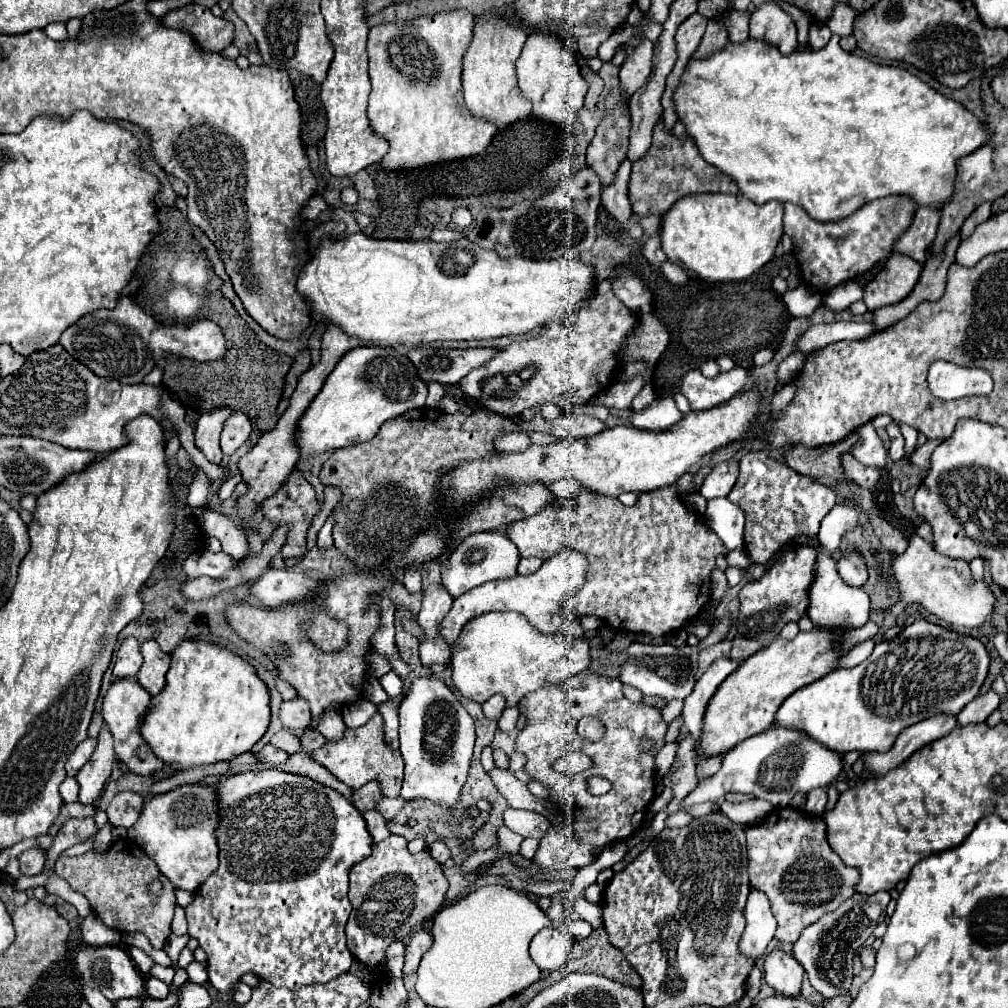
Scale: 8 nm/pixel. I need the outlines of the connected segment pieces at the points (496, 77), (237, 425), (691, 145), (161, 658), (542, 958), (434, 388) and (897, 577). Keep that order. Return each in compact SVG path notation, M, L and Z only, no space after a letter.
M482 16L474 24L474 38L464 56L464 102L474 118L490 122L498 132L510 130L514 122L524 122L530 116L530 102L522 100L516 84L516 60L528 38L524 28L516 28L496 16Z
M234 412L222 430L222 452L232 454L236 448L240 448L252 434L250 418L242 412Z
M660 120L654 126L652 146L650 150L632 164L632 174L628 182L628 196L632 204L634 216L664 216L666 210L680 200L682 196L690 194L704 194L704 192L724 192L724 194L740 194L738 184L728 174L722 174L718 168L710 166L698 154L696 142L690 136L674 136L670 130L664 128Z
M144 640L140 650L144 656L144 664L138 672L138 682L150 694L158 694L166 684L164 676L166 676L168 666L170 666L170 656L166 652L162 652L154 640Z
M566 926L544 928L530 944L530 956L540 972L554 972L562 968L570 952L570 934Z
M430 382L430 384L428 384L428 400L426 400L426 406L436 408L436 404L442 400L442 396L444 396L444 388L442 388L442 384L438 384L438 382Z
M912 536L904 554L896 556L890 564L890 576L898 584L900 600L885 613L900 615L907 604L918 602L930 614L938 616L946 624L958 628L976 628L990 620L990 612L994 608L994 596L984 586L984 582L974 582L970 578L970 568L966 560L952 560L948 556L938 554L930 542L922 540L920 536Z

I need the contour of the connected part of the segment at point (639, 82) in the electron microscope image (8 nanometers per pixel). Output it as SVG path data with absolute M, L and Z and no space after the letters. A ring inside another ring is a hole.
M644 40L632 54L632 58L628 58L622 68L620 68L620 86L626 92L626 96L630 98L632 94L636 94L644 84L646 78L650 76L652 70L652 50L654 44Z

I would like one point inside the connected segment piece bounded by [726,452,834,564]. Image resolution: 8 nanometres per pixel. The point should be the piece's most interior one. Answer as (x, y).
(781, 505)

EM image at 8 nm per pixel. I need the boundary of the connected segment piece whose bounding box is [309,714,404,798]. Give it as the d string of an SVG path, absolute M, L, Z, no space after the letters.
M374 714L364 726L360 728L348 728L346 736L340 742L328 742L320 750L310 751L309 755L318 760L322 766L330 768L332 774L336 774L346 786L352 790L358 790L370 780L378 780L382 784L384 796L390 798L400 798L400 788L402 788L402 778L404 778L404 762L398 752L392 752L380 734L380 714Z

